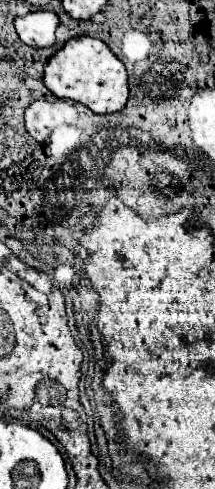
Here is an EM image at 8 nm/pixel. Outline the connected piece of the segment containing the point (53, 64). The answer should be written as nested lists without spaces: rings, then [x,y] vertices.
[[[74,37],[58,49],[44,67],[44,85],[54,97],[82,103],[98,115],[120,111],[128,101],[128,73],[124,63],[106,43],[92,37]]]

